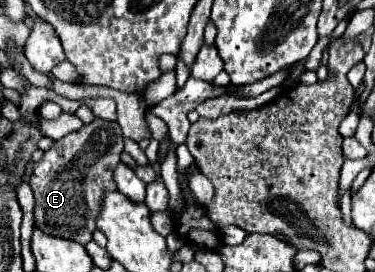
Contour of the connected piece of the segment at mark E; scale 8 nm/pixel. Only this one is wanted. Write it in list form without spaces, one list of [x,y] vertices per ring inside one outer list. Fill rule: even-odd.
[[[95,118],[81,130],[55,140],[53,148],[35,164],[29,180],[35,192],[35,226],[53,236],[77,240],[85,246],[97,228],[95,218],[101,208],[101,192],[105,192],[105,188],[115,188],[113,168],[121,160],[121,152],[123,136],[119,124],[101,118]]]

